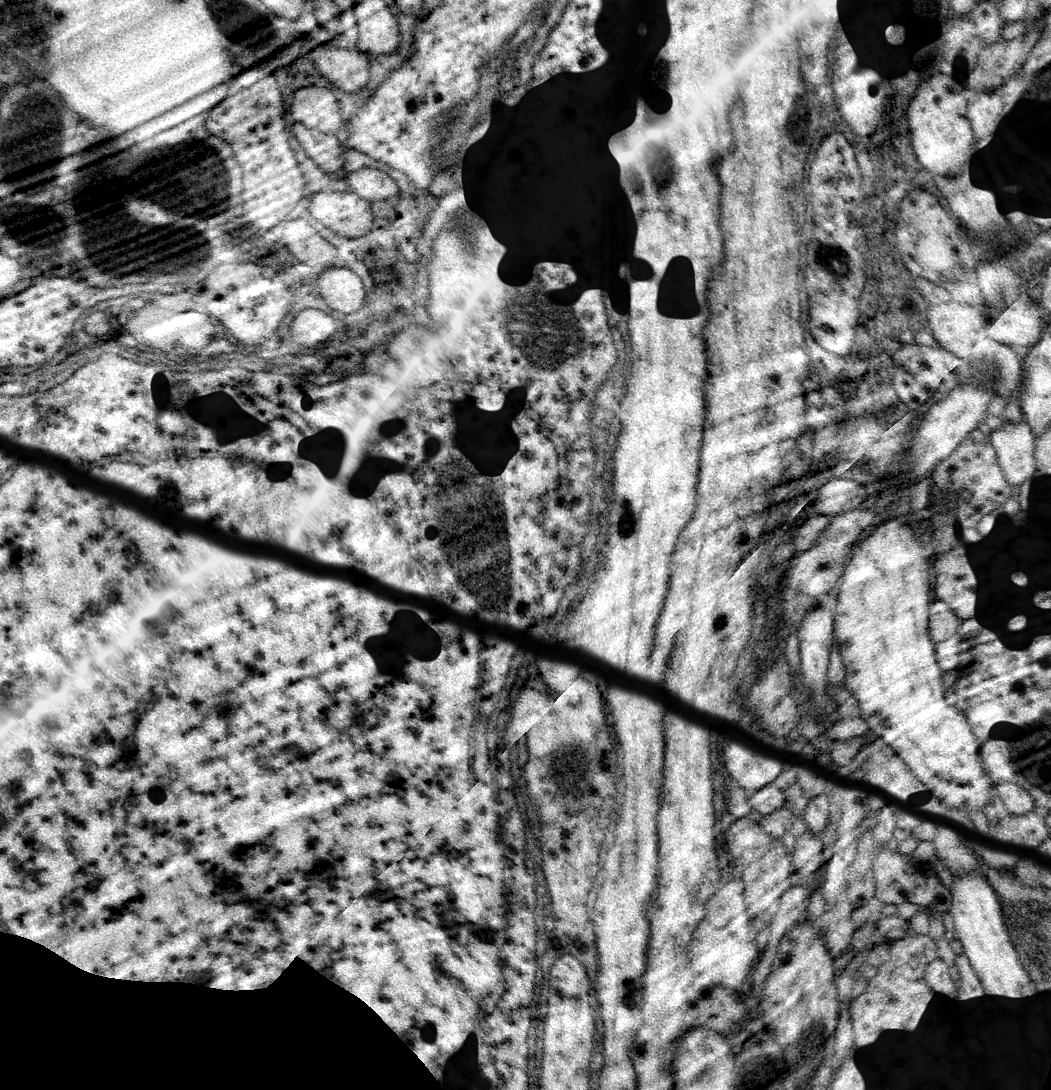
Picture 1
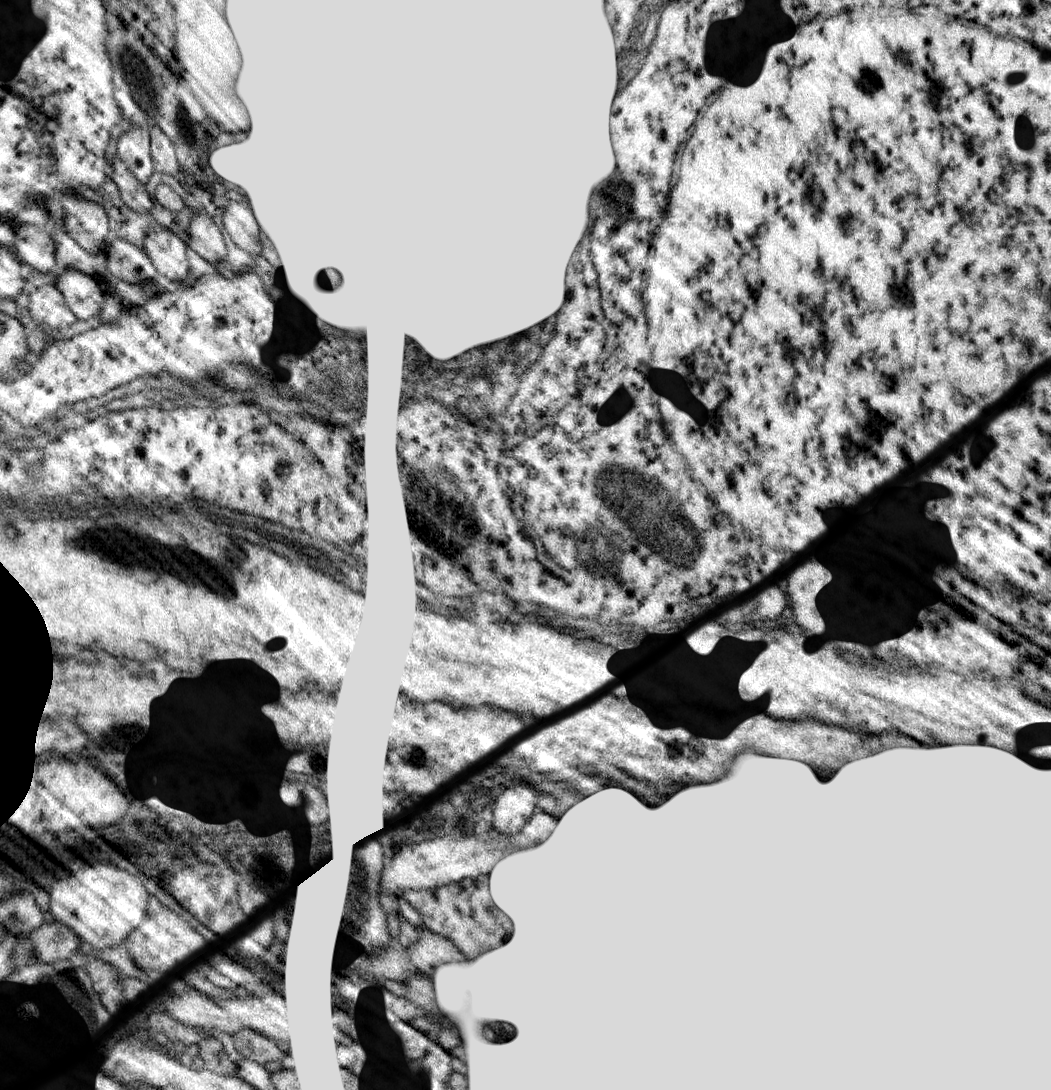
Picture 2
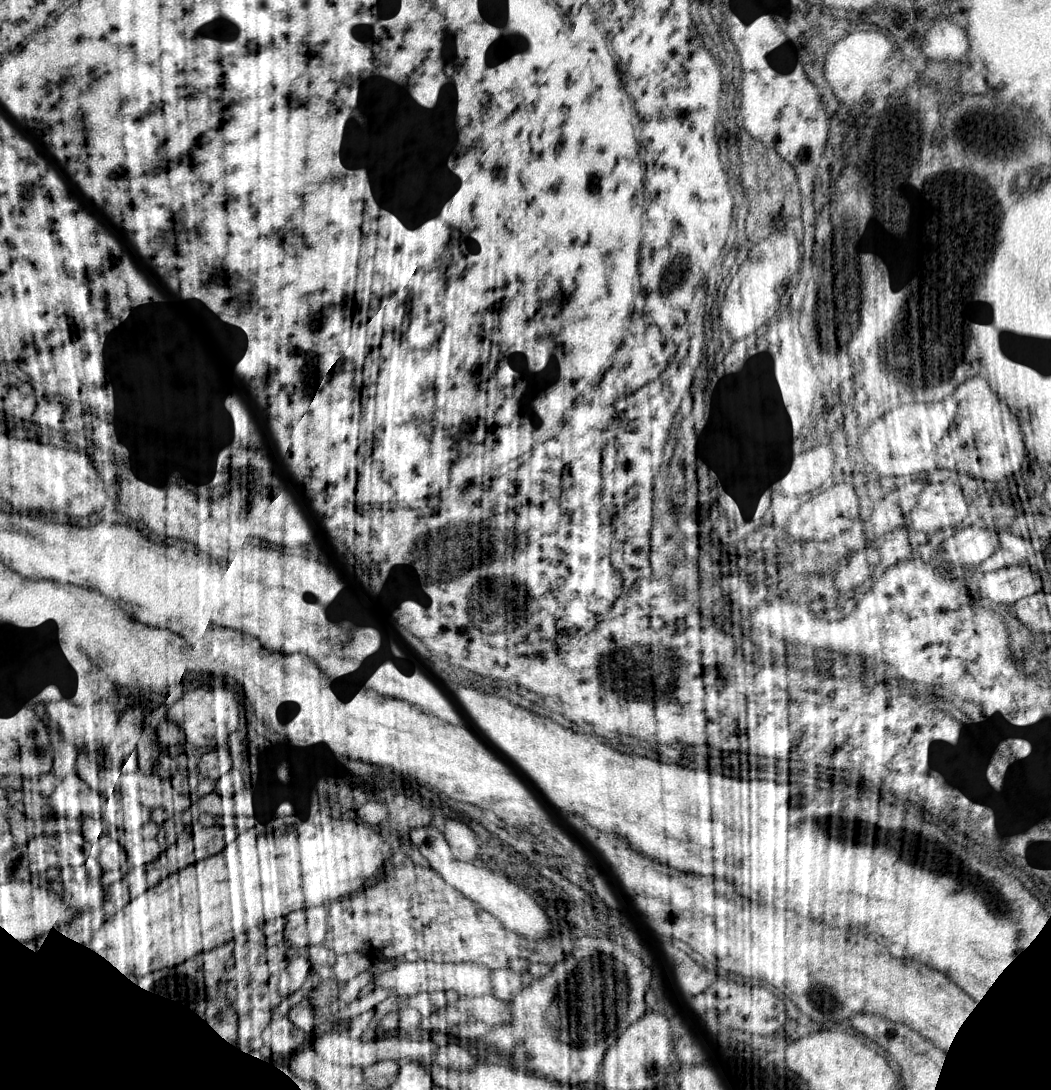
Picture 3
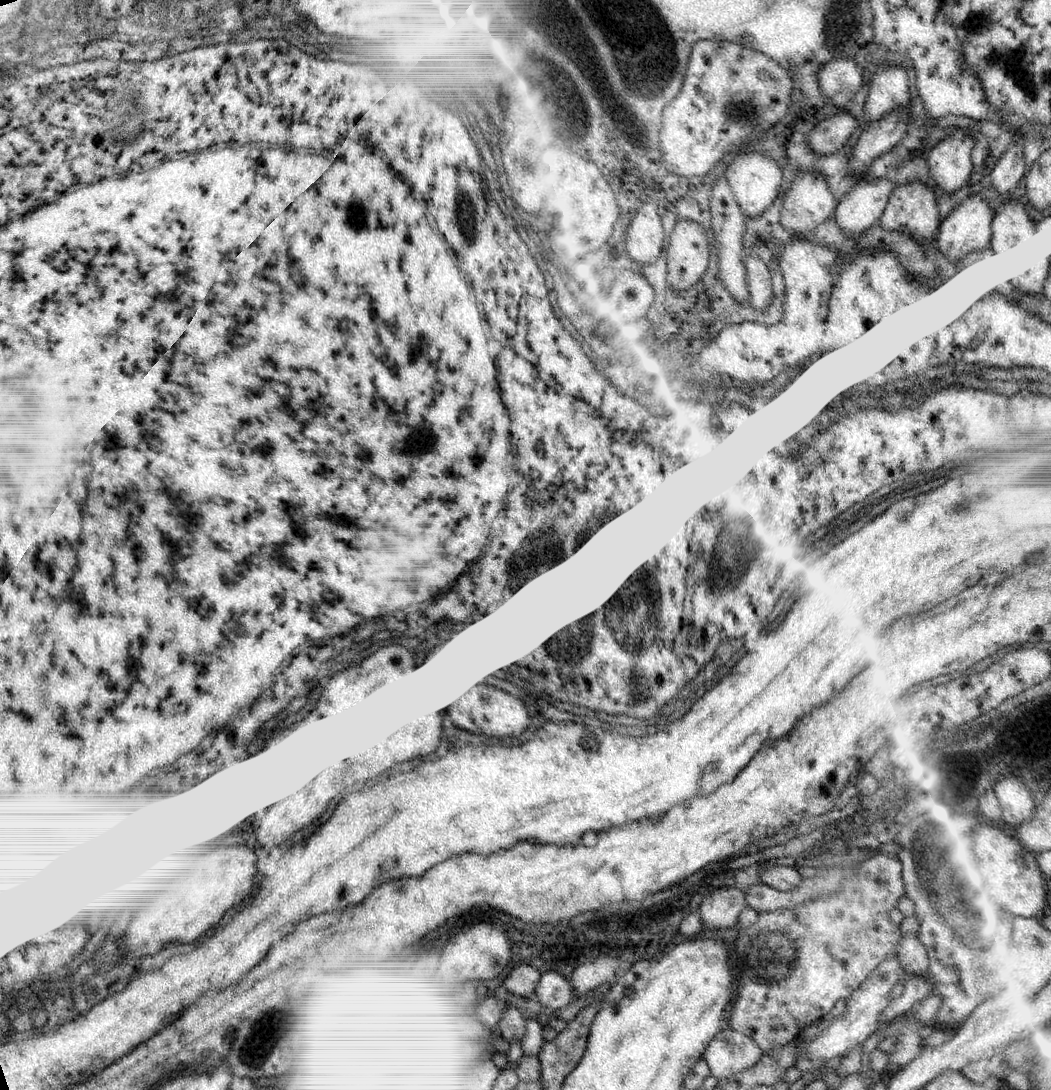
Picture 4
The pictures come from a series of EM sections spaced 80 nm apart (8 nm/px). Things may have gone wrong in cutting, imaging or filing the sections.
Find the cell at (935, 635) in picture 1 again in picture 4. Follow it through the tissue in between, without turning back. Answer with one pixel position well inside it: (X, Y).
(734, 1052)

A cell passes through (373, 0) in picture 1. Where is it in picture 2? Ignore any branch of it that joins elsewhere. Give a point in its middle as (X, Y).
(165, 249)

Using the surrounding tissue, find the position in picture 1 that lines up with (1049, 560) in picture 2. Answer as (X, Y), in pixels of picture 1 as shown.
(477, 924)

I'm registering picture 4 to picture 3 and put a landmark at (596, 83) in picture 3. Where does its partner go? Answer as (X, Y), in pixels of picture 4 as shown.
(281, 180)

